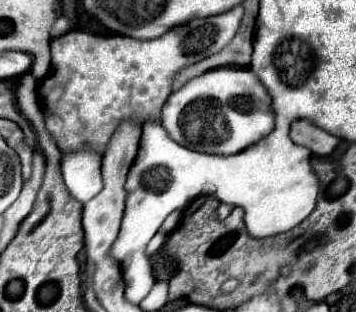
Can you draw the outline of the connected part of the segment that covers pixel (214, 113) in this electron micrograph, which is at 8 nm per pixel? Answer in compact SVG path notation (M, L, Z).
M213 69L211 73L203 73L191 79L179 91L171 93L167 103L163 105L163 117L161 117L163 129L175 143L193 151L219 153L219 155L243 151L247 145L259 141L261 137L271 133L273 121L275 119L271 109L271 97L263 89L263 83L249 69Z

